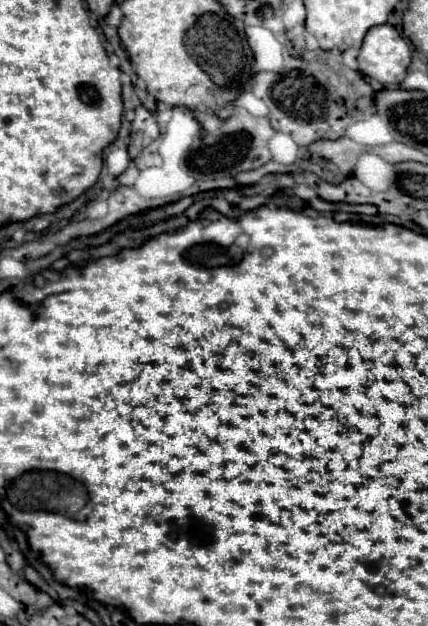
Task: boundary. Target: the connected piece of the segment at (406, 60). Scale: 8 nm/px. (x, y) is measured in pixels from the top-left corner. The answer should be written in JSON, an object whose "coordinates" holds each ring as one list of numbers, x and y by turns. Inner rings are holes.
{"coordinates":[[392,25,372,27,358,55,360,71,388,87,398,87,412,61,412,51]]}

